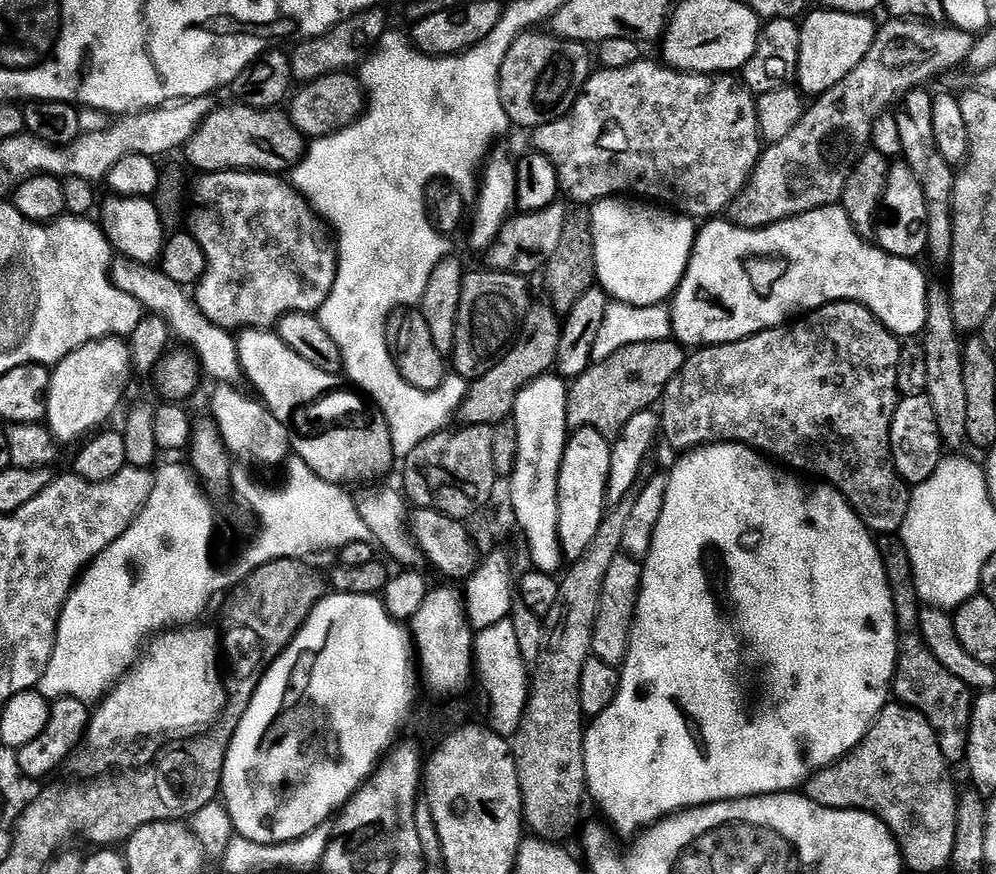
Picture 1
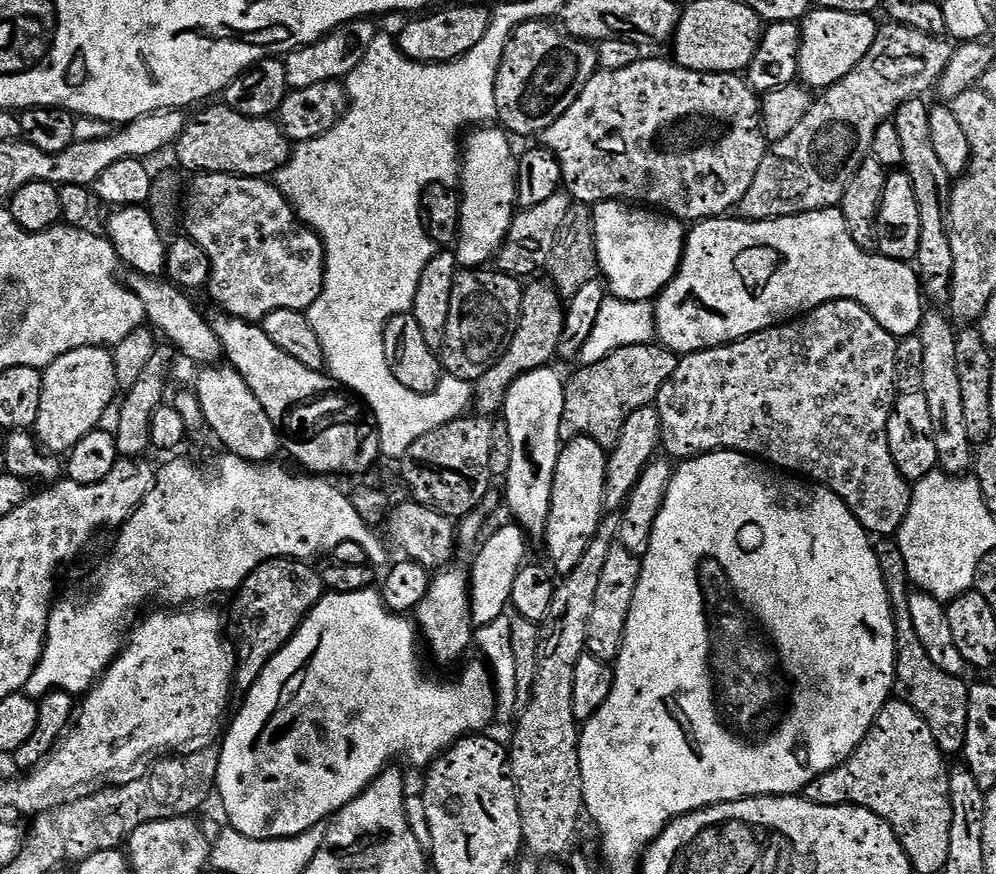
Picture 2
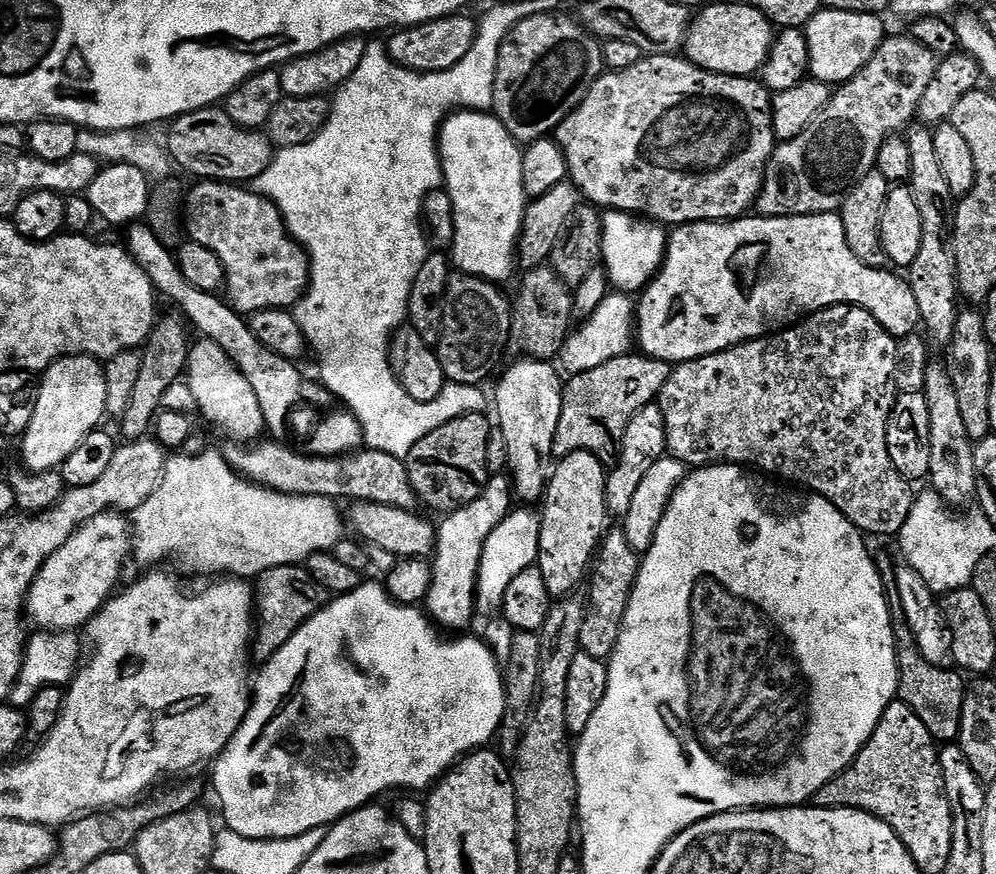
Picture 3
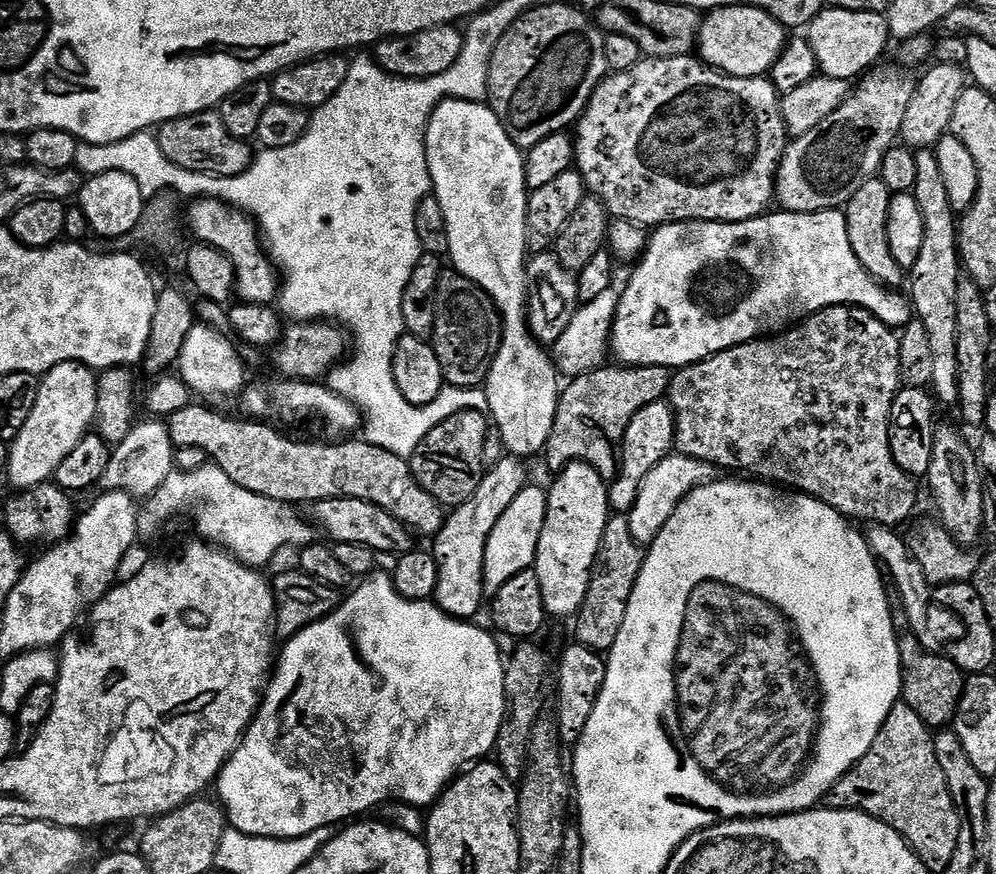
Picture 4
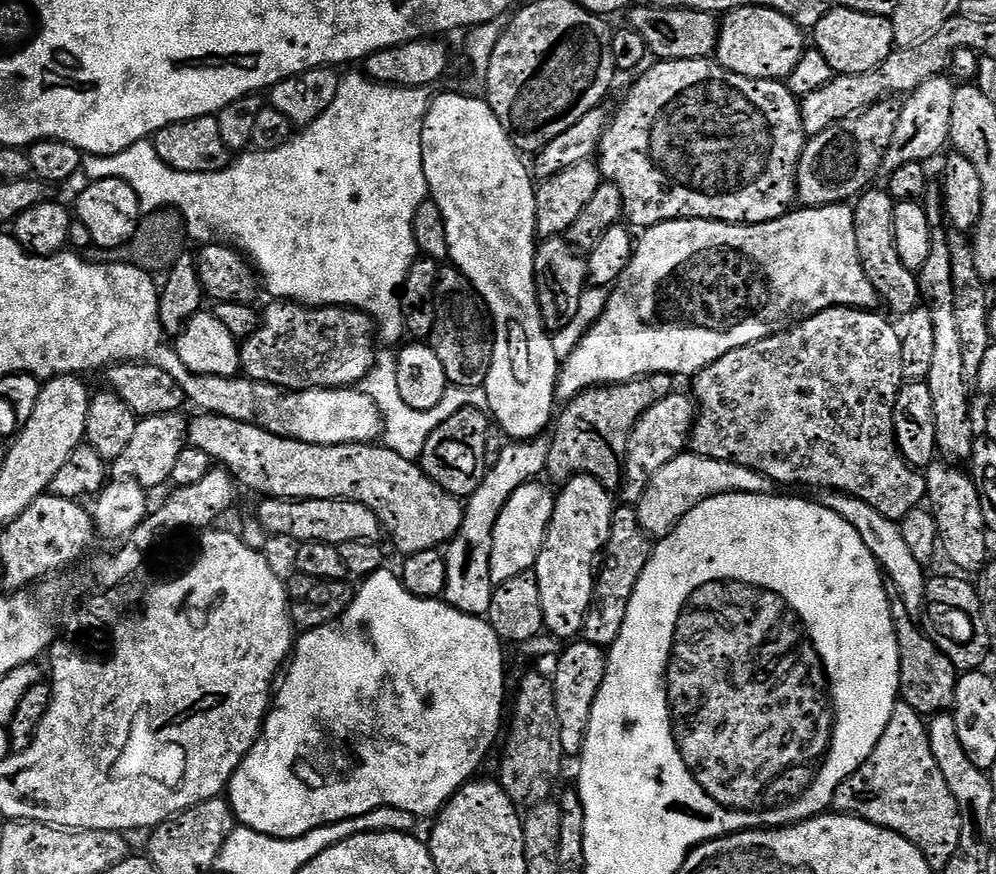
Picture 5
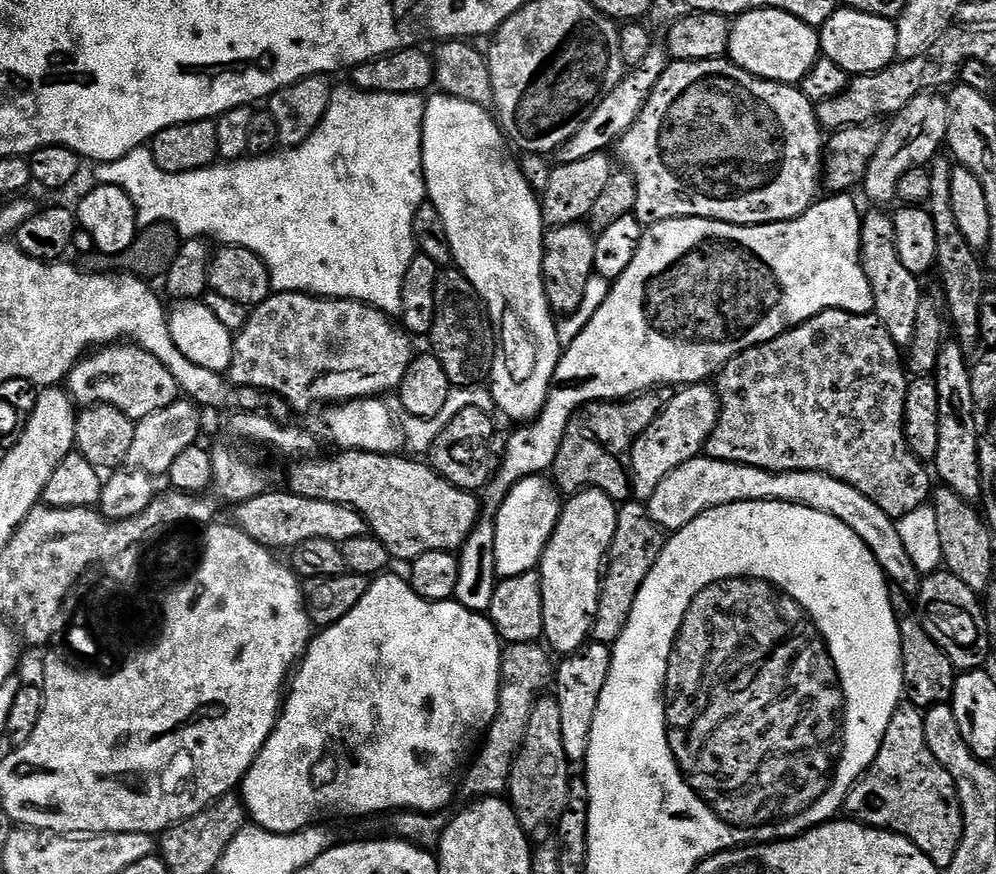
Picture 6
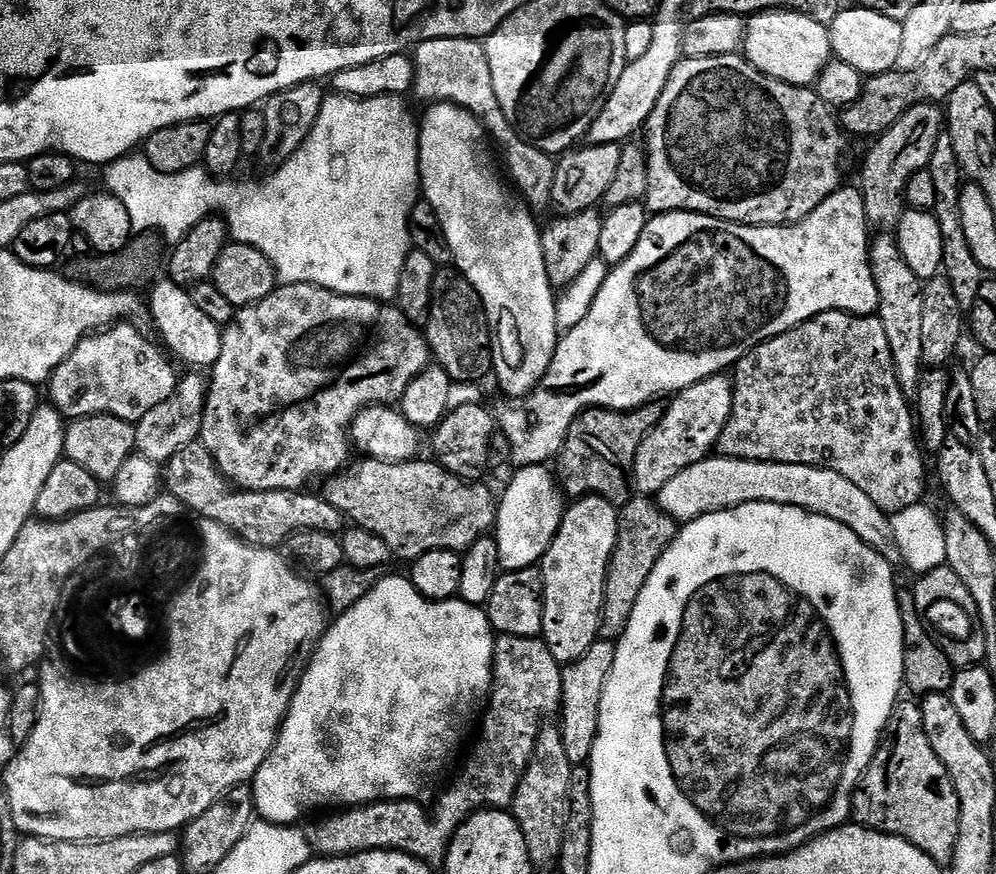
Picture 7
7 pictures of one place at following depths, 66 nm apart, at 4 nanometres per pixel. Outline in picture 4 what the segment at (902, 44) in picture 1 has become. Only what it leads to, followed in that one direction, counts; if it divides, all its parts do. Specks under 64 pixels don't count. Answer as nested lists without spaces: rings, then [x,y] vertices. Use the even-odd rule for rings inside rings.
[[[893,64],[885,68],[873,67],[851,89],[850,95],[838,110],[834,110],[834,114],[818,122],[810,134],[797,136],[789,143],[776,171],[774,200],[783,211],[830,212],[843,209],[850,198],[858,194],[862,182],[879,173],[885,154],[897,143],[902,118],[906,118],[906,109],[910,107],[910,98],[914,98],[916,89],[917,77],[909,69]]]

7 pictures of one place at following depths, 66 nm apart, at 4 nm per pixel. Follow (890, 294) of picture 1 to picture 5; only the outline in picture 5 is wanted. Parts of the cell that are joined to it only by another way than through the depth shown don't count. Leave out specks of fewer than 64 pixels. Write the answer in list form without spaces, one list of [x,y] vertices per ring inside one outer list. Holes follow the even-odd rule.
[[[847,203],[831,204],[821,208],[800,206],[788,215],[765,224],[727,224],[721,220],[671,220],[643,229],[641,236],[644,237],[641,240],[639,237],[635,241],[630,266],[626,266],[626,270],[608,293],[606,310],[598,317],[595,326],[580,340],[580,345],[571,352],[567,360],[563,361],[560,376],[556,379],[557,401],[573,400],[579,392],[585,392],[588,388],[598,388],[605,384],[625,384],[631,380],[639,380],[642,376],[653,376],[663,372],[673,378],[679,376],[692,378],[706,366],[718,362],[722,354],[765,340],[767,336],[783,332],[827,308],[872,310],[878,304],[874,286],[870,278],[866,278],[862,270],[862,262],[858,258],[858,246],[854,238],[854,214]]]

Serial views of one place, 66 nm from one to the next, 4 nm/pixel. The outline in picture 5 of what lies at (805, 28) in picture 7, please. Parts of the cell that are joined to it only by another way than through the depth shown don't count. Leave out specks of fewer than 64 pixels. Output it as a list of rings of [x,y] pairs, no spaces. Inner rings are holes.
[[[735,8],[720,20],[720,33],[714,53],[715,59],[734,74],[742,74],[751,80],[787,81],[790,70],[798,66],[806,47],[805,29],[799,28],[792,19],[773,8]]]

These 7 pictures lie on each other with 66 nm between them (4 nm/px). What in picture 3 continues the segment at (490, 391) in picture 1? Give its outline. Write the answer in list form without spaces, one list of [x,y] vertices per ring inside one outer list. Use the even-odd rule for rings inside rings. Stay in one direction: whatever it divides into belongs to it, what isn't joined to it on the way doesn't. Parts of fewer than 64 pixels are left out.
[[[551,266],[543,268],[529,268],[523,273],[524,285],[520,288],[516,300],[514,296],[514,311],[512,313],[513,333],[520,336],[521,353],[527,354],[531,359],[552,362],[559,357],[560,351],[574,328],[574,317],[572,314],[573,289],[562,282],[560,275]]]

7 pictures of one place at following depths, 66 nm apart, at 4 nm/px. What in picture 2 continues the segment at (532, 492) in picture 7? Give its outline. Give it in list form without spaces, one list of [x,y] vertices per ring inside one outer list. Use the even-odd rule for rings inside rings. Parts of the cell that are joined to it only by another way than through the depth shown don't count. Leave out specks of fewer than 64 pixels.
[[[507,523],[502,525],[488,541],[485,539],[479,545],[480,553],[477,554],[476,561],[472,564],[470,595],[472,597],[472,623],[476,626],[494,622],[494,618],[505,615],[509,611],[514,590],[514,578],[518,578],[518,570],[524,567],[529,559],[529,537],[519,524]]]

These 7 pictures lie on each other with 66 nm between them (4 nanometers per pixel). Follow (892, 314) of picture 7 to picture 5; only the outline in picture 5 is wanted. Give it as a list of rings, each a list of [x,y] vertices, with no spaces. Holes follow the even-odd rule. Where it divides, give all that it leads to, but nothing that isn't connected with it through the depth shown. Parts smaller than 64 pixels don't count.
[[[869,187],[860,193],[854,201],[852,213],[854,214],[854,238],[858,246],[858,258],[862,262],[862,270],[866,274],[866,278],[870,278],[870,282],[874,286],[877,297],[892,312],[897,312],[897,317],[903,318],[915,310],[921,303],[921,295],[917,273],[906,270],[906,266],[902,262],[902,258],[898,258],[898,242],[894,242],[894,210],[897,201],[893,200],[892,195],[883,187]]]

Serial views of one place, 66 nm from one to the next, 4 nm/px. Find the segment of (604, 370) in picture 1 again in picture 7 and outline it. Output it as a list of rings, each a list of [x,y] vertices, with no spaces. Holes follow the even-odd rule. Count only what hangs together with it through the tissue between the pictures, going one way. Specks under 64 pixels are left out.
[[[654,399],[630,412],[616,412],[613,408],[588,408],[581,412],[570,426],[555,461],[554,475],[563,495],[568,498],[601,496],[611,504],[627,505],[634,495],[634,454],[638,454],[642,438],[662,422],[665,405],[660,403],[659,399]]]

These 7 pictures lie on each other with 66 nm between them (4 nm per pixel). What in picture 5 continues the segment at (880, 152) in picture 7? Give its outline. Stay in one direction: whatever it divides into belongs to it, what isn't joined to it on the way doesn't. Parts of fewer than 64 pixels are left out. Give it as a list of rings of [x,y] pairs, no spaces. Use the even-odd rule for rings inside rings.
[[[943,75],[922,82],[918,90],[908,93],[899,105],[898,126],[894,126],[894,138],[884,155],[882,168],[885,173],[898,170],[898,166],[906,166],[906,162],[928,162],[931,156],[949,147],[952,139],[950,114],[954,114],[956,90],[957,85],[947,75]]]

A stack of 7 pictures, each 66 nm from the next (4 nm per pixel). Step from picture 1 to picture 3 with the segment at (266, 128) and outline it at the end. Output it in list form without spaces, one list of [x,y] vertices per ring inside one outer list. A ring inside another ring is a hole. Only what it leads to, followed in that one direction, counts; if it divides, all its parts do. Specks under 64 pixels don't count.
[[[223,107],[200,108],[197,112],[187,112],[171,121],[166,151],[177,169],[185,168],[190,175],[200,180],[223,180],[225,182],[254,182],[270,166],[274,155],[274,145],[263,131],[240,128],[225,114]]]

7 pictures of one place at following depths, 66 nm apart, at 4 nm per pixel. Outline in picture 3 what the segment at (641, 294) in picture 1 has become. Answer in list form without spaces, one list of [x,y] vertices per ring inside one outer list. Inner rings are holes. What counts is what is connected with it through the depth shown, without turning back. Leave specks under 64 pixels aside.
[[[608,210],[603,213],[603,218],[602,264],[608,273],[611,287],[625,294],[639,293],[651,284],[664,264],[664,255],[668,252],[669,229],[631,212]]]

